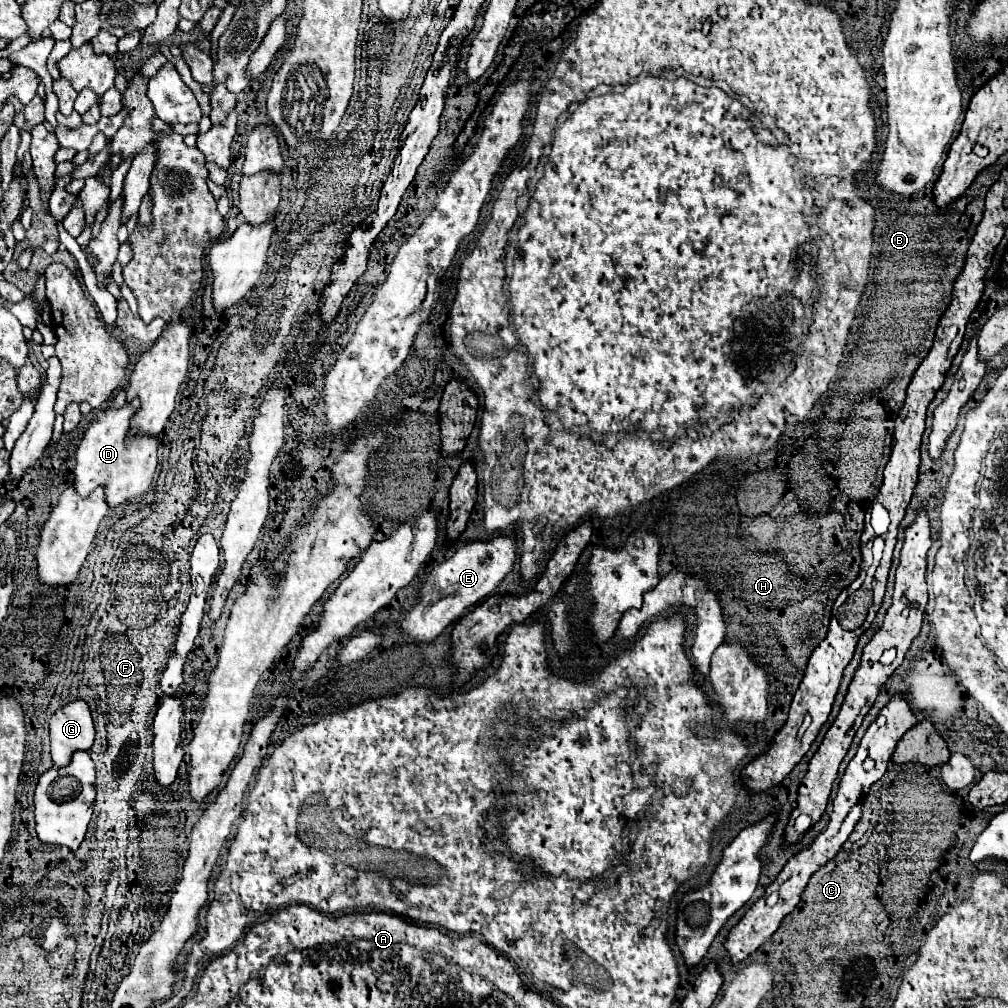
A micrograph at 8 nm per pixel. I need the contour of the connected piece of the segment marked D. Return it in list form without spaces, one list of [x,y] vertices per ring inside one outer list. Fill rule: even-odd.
[[[139,400],[127,402],[121,408],[109,406],[85,432],[77,448],[75,466],[75,490],[81,496],[87,496],[97,486],[105,486],[107,502],[115,508],[133,496],[141,496],[149,488],[157,466],[159,440],[143,434],[129,434],[129,418],[133,418],[137,410]]]

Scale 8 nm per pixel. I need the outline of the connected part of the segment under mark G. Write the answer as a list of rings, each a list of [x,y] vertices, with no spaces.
[[[75,700],[59,708],[49,722],[51,758],[55,766],[67,766],[73,752],[89,750],[95,738],[95,726],[87,702]]]

